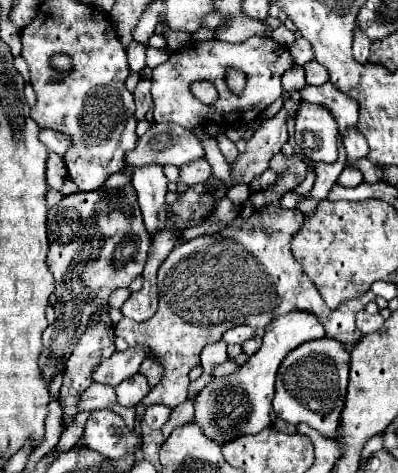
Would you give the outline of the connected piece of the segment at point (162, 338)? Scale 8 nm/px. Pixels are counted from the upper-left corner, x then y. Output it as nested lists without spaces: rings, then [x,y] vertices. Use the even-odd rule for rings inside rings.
[[[291,156],[287,182],[277,180],[273,188],[253,192],[243,204],[241,214],[223,232],[177,244],[159,268],[157,314],[147,322],[132,322],[123,316],[119,326],[115,326],[117,336],[131,348],[145,348],[147,358],[155,358],[165,370],[159,384],[141,400],[145,408],[153,404],[177,408],[187,398],[189,372],[199,366],[201,350],[207,344],[219,342],[229,328],[239,324],[265,328],[273,318],[301,310],[319,318],[327,338],[339,340],[341,344],[357,344],[363,338],[355,326],[355,314],[363,310],[367,302],[375,300],[373,292],[369,290],[335,310],[327,308],[319,290],[289,250],[289,240],[297,234],[305,218],[299,210],[283,210],[279,200],[285,190],[299,186],[305,174],[307,166],[301,156]]]

